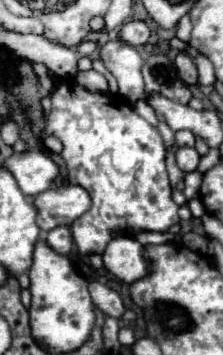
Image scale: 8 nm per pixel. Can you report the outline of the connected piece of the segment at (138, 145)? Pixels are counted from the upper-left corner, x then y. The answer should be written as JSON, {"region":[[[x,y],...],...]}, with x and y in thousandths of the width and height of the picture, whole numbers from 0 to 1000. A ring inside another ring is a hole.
{"region":[[[323,223],[305,228],[305,251],[278,251],[278,228],[251,228],[251,245],[260,251],[233,268],[233,313],[215,324],[197,375],[242,380],[278,397],[278,442],[305,470],[305,510],[323,521],[368,521],[377,532],[395,532],[413,555],[413,589],[377,600],[377,611],[350,611],[314,639],[350,707],[368,718],[457,718],[511,662],[619,662],[637,651],[744,656],[771,634],[789,634],[807,623],[798,577],[771,566],[771,527],[735,470],[744,414],[709,363],[691,363],[655,335],[637,335],[529,268],[502,273],[386,256]]]}

